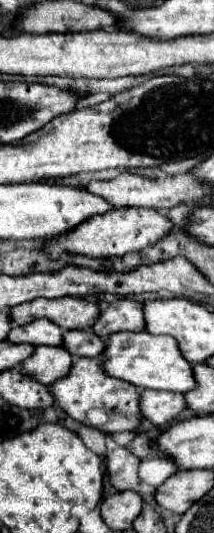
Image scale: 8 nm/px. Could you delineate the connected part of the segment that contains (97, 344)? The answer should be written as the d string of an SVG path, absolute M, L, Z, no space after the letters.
M65 331L63 347L75 357L99 357L105 349L105 343L91 331Z

